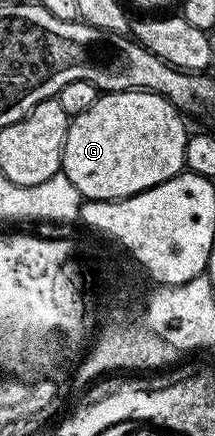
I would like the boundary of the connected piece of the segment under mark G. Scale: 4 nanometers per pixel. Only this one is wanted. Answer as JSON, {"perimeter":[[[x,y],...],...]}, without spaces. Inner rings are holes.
{"perimeter":[[[125,90],[124,92],[99,93],[96,104],[88,112],[70,119],[68,136],[62,153],[61,173],[76,184],[83,199],[91,202],[114,202],[118,198],[130,198],[156,184],[183,173],[186,161],[184,148],[188,129],[182,123],[183,115],[167,98],[150,90]]]}

